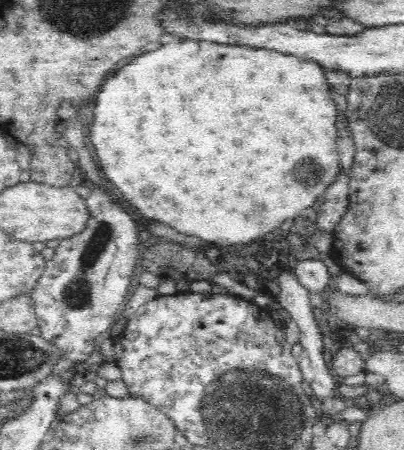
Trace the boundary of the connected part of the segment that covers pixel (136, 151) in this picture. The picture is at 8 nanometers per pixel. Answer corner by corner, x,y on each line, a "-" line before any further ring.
172,42
156,52
136,58
114,73
101,88
96,108
96,122
89,126
89,138
96,149
103,173
112,180
134,204
140,214
164,222
186,236
198,236
220,248
244,246
274,228
284,220
296,218
302,210
312,208
314,202
328,192
342,177
339,161
338,143
340,142
339,114
331,96
333,89
328,82
327,71
320,64
306,61
297,56
280,52
264,52
264,49
240,48
240,46
220,46
208,42

